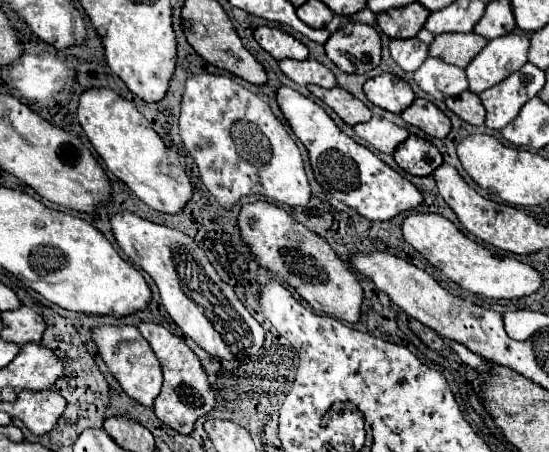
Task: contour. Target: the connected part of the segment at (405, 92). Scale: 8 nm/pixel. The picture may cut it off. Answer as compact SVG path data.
M380 74L376 78L370 78L364 84L364 92L374 106L380 106L394 114L400 114L406 106L416 100L408 82L392 74Z

